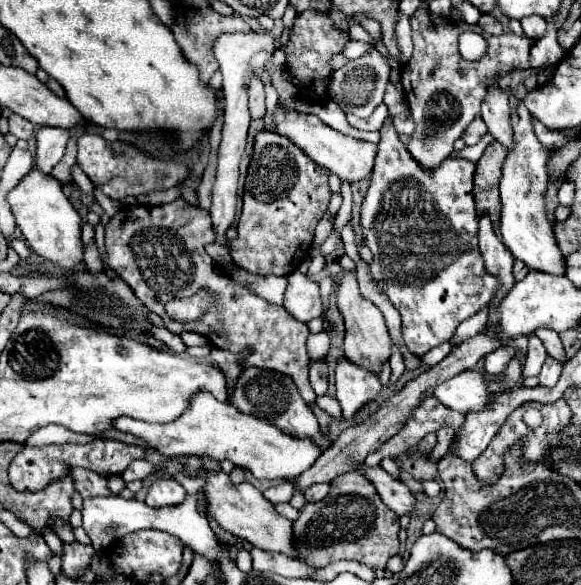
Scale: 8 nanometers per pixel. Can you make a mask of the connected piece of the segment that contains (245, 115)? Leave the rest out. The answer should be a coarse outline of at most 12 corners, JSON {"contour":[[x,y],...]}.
{"contour":[[271,32],[223,34],[225,122],[213,186],[215,242],[235,220],[251,122],[247,86],[277,50]]}

